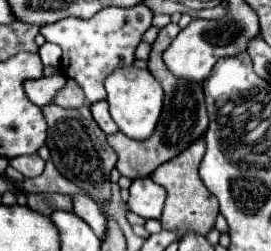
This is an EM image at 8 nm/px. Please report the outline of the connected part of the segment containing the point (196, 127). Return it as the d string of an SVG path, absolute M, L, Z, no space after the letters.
M168 24L160 30L152 52L150 52L150 60L148 60L148 70L152 76L156 76L156 80L162 84L164 88L164 108L158 120L158 126L154 130L154 134L146 140L130 140L128 136L124 136L122 132L108 136L108 144L114 148L114 152L118 154L118 172L122 176L128 178L142 178L142 176L150 176L160 164L176 158L178 154L182 154L192 142L200 140L206 130L208 130L208 116L206 116L206 104L204 104L204 92L202 92L202 84L200 82L190 82L190 80L182 80L182 78L174 78L174 74L170 74L170 70L166 68L162 54L166 52L166 48L170 46L170 42L178 36L180 26L178 24Z

